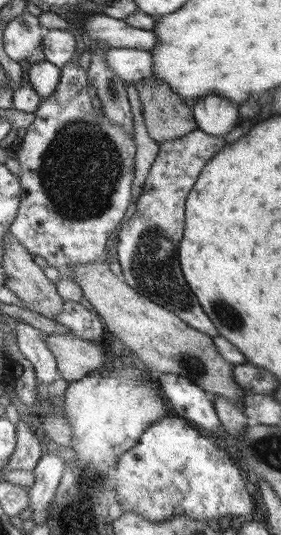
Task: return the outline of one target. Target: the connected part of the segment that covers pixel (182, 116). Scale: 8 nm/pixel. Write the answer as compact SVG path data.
M151 76L138 80L134 85L138 91L146 129L155 142L161 144L161 142L187 136L189 132L198 129L195 115L192 113L192 105L188 104L176 91L173 91L165 80Z

